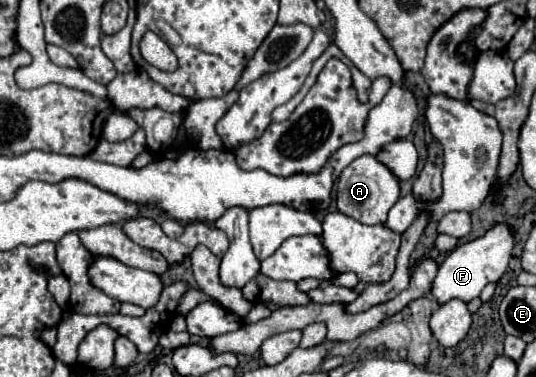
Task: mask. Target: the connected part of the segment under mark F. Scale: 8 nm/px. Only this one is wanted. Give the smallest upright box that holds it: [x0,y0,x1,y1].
[431,223,515,303]

